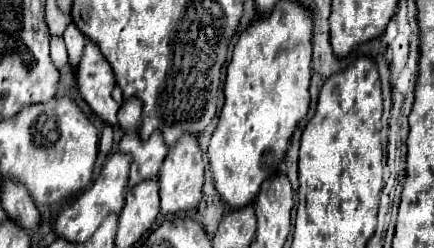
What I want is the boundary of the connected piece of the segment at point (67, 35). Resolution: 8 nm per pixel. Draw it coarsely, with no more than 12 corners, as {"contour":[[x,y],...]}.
{"contour":[[74,23],[64,31],[72,73],[84,53],[86,37]]}

